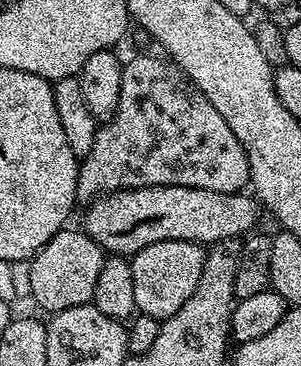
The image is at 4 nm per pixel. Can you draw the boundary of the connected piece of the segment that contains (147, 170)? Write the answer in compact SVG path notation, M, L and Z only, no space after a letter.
M137 55L122 66L123 85L119 89L119 105L113 116L98 126L95 145L91 145L91 153L84 155L77 169L78 200L92 201L98 195L126 191L132 187L180 185L219 193L241 193L246 190L249 162L239 137L231 133L231 125L219 117L215 105L211 105L201 91L190 85L168 58L157 55Z

